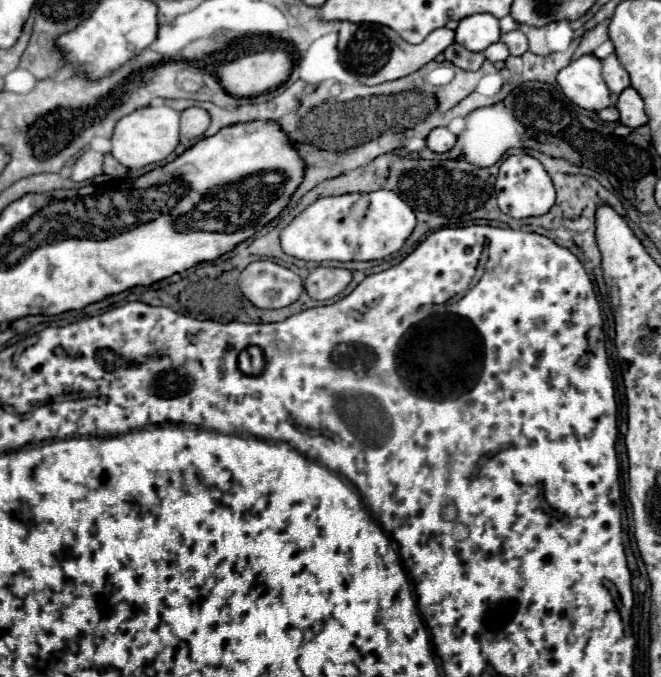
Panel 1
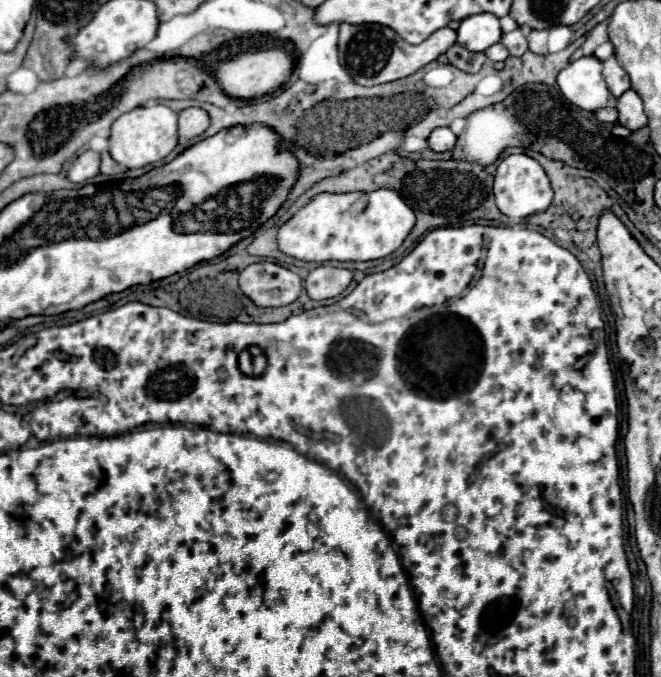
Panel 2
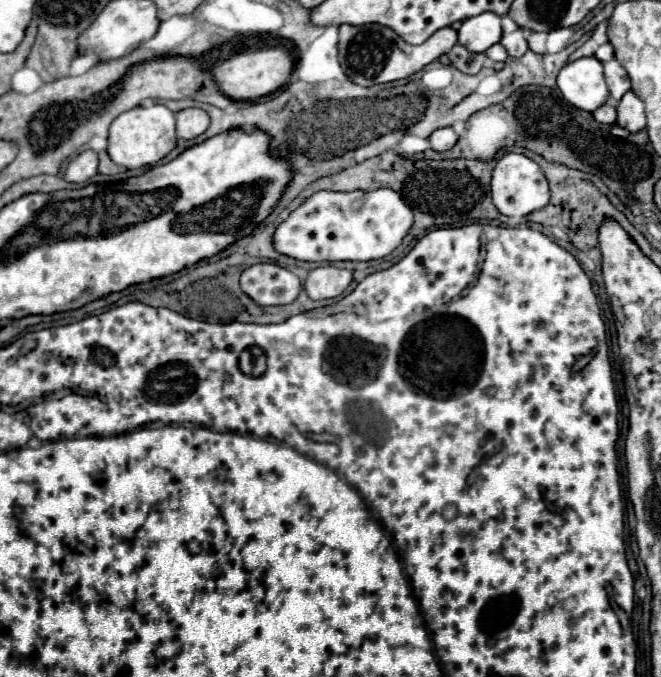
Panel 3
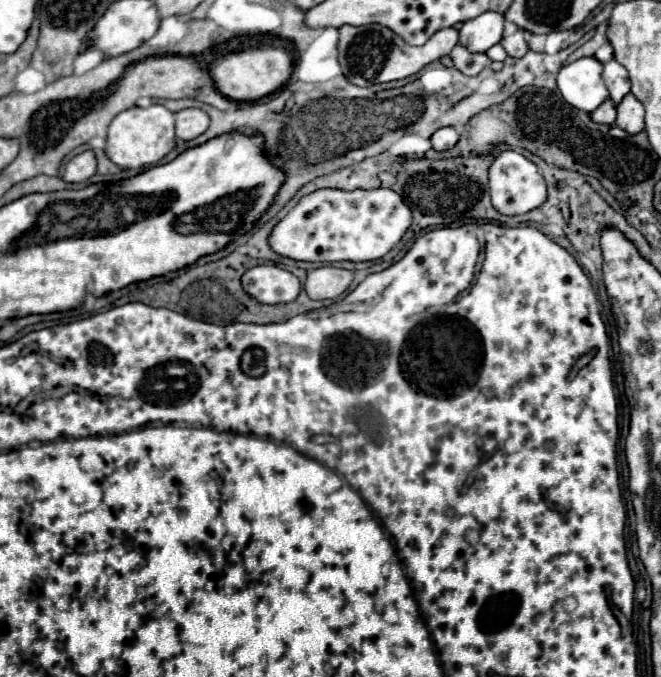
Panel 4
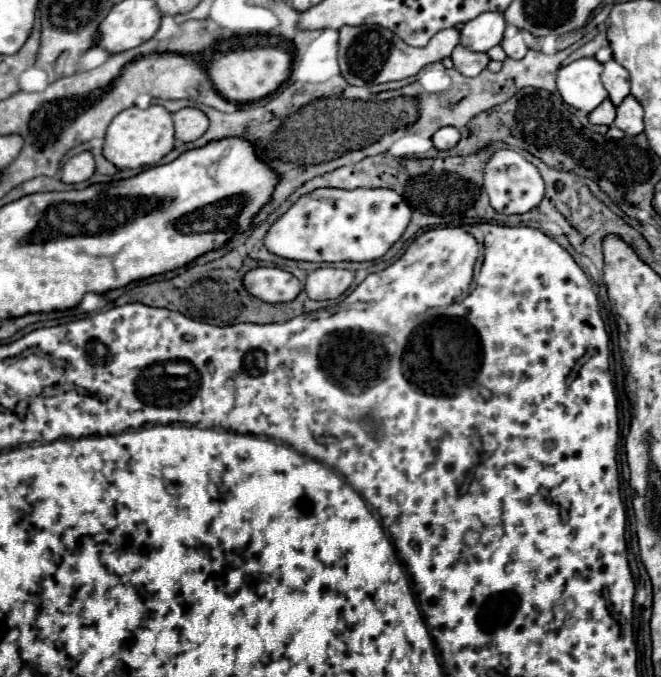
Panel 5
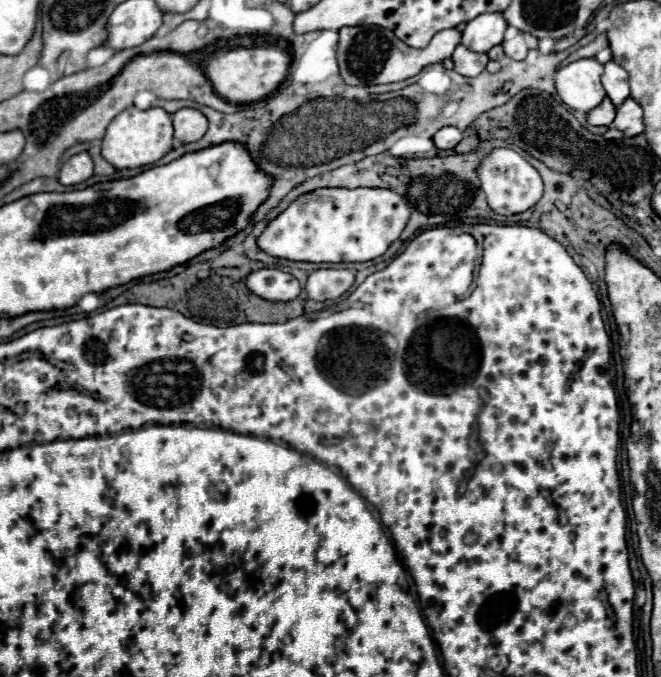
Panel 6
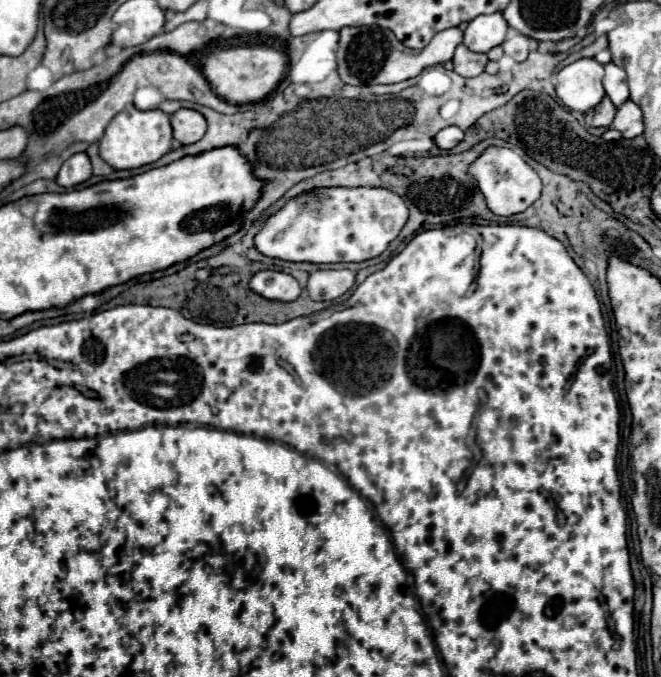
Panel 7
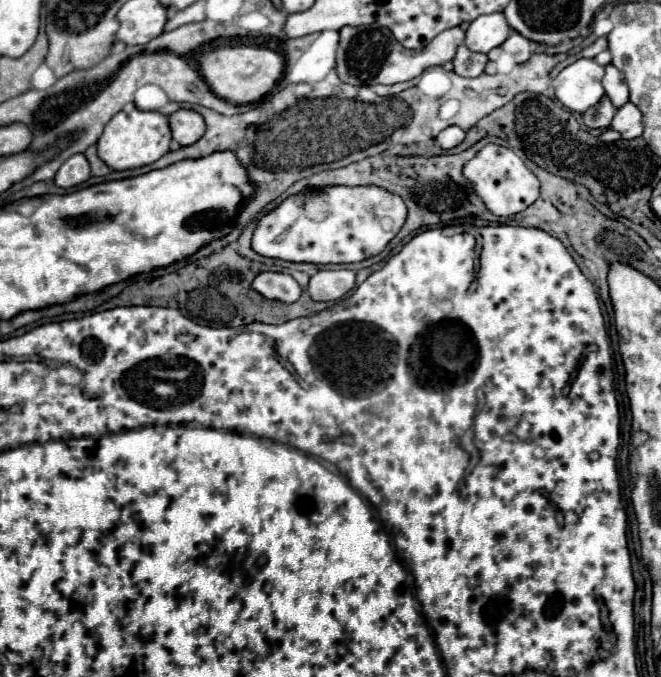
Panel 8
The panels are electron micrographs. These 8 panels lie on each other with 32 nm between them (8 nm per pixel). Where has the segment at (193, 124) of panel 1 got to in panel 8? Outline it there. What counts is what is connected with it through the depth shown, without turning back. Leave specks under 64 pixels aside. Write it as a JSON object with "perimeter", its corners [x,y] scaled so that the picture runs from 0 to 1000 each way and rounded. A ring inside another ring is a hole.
{"perimeter":[[[269,162],[257,171],[257,192],[260,192],[260,204],[272,216],[287,216],[306,204],[306,198],[312,195],[312,183],[300,165]]]}

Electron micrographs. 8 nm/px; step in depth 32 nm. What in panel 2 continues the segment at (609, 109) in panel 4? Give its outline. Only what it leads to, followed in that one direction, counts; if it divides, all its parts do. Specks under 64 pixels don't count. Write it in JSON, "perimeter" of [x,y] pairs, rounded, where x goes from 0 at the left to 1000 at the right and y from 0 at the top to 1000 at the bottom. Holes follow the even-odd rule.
{"perimeter":[[[914,157],[914,160],[902,162],[902,165],[899,165],[899,171],[902,171],[908,180],[932,180],[935,165],[932,165],[932,160],[929,160],[929,157]]]}

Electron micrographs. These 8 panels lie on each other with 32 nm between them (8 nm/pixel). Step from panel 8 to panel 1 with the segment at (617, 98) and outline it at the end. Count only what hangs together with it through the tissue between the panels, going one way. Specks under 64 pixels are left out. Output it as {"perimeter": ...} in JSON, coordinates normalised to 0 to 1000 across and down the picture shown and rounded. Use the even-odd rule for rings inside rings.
{"perimeter":[[[923,80],[917,89],[914,89],[914,118],[923,130],[923,136],[929,136],[932,142],[938,136],[944,136],[944,130],[953,127],[953,112],[950,106],[938,97],[938,92],[932,89],[929,80]]]}

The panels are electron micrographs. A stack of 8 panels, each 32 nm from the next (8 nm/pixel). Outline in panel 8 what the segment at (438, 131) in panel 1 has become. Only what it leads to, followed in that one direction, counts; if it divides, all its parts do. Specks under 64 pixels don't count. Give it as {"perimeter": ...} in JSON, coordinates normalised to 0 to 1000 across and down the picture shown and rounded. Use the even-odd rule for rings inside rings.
{"perimeter":[[[678,186],[675,192],[669,192],[663,201],[660,201],[660,210],[663,216],[669,216],[672,222],[681,222],[687,216],[693,216],[699,207],[705,204],[705,195],[693,186]]]}

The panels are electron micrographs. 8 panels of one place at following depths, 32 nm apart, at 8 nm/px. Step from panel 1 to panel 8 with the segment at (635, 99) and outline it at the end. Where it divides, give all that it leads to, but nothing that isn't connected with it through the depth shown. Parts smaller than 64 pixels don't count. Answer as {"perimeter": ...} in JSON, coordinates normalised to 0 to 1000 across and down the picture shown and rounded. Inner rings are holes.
{"perimeter":[[[953,151],[944,154],[941,160],[935,160],[923,189],[938,195],[944,207],[956,207],[956,204],[971,201],[971,168],[968,168],[968,162]]]}

